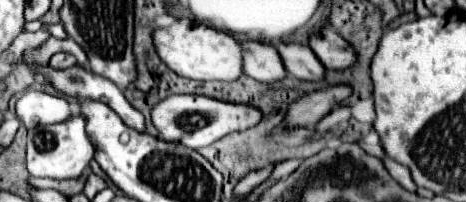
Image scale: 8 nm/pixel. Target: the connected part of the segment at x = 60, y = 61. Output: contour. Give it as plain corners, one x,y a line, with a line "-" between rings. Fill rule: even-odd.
59,52
59,54
51,56
51,68
55,68
55,70
65,70
65,68
71,68
75,64
77,64
77,60
75,60
73,54

